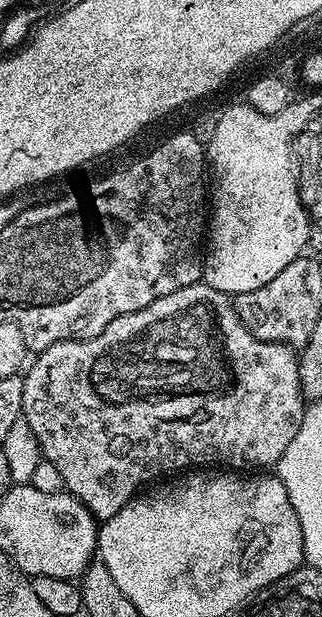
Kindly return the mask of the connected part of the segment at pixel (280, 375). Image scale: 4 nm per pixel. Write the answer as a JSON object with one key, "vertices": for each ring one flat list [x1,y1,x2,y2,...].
{"vertices":[[202,282,190,284,181,290,173,290,173,294,165,294,149,302,149,306,141,310,133,310,133,314,121,314,121,318,113,318,113,322,109,322,109,326,105,326,105,330,101,330,101,334,93,338,62,340,38,353,30,361,23,376,21,418,33,430,33,434,37,434,42,459,53,462,53,466,61,470,64,489,78,498,96,521,102,522,113,518,113,514,117,514,121,506,125,506,134,496,140,495,144,486,158,481,162,472,179,474,184,470,198,469,200,466,222,466,227,470,267,470,270,469,267,468,270,464,271,467,278,465,281,454,285,454,289,442,293,442,303,421,305,397,301,386,299,361,296,349,290,348,289,345,269,342,253,335,245,326,245,322,241,322,234,299,228,293,213,290,213,286]]}

